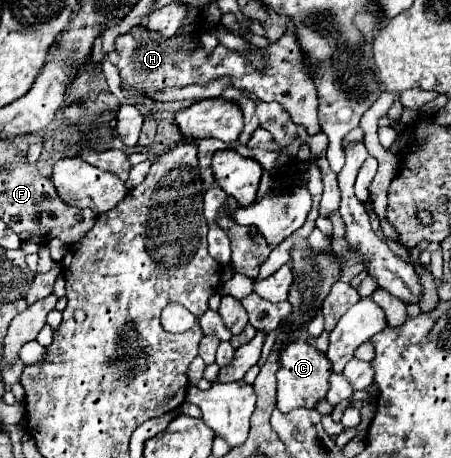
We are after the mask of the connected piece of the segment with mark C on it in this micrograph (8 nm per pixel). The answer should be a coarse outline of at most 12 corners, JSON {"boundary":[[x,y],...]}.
{"boundary":[[294,340],[280,352],[278,410],[316,408],[332,364]]}

